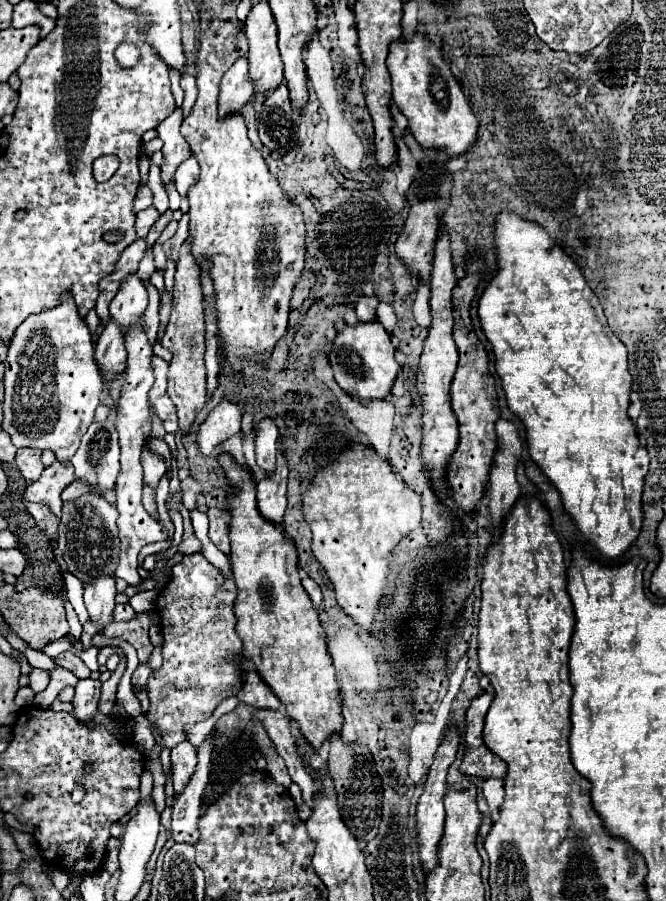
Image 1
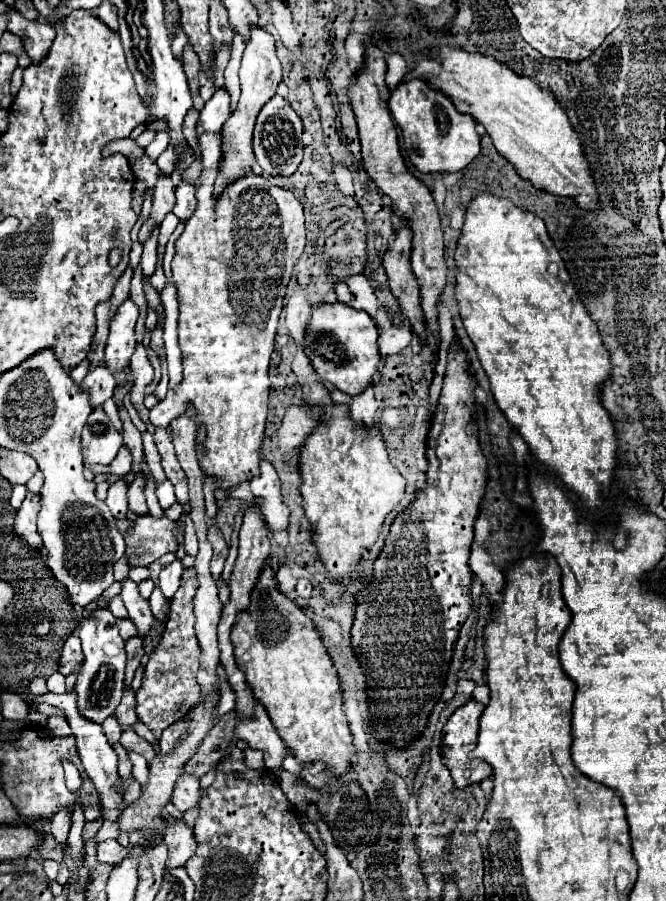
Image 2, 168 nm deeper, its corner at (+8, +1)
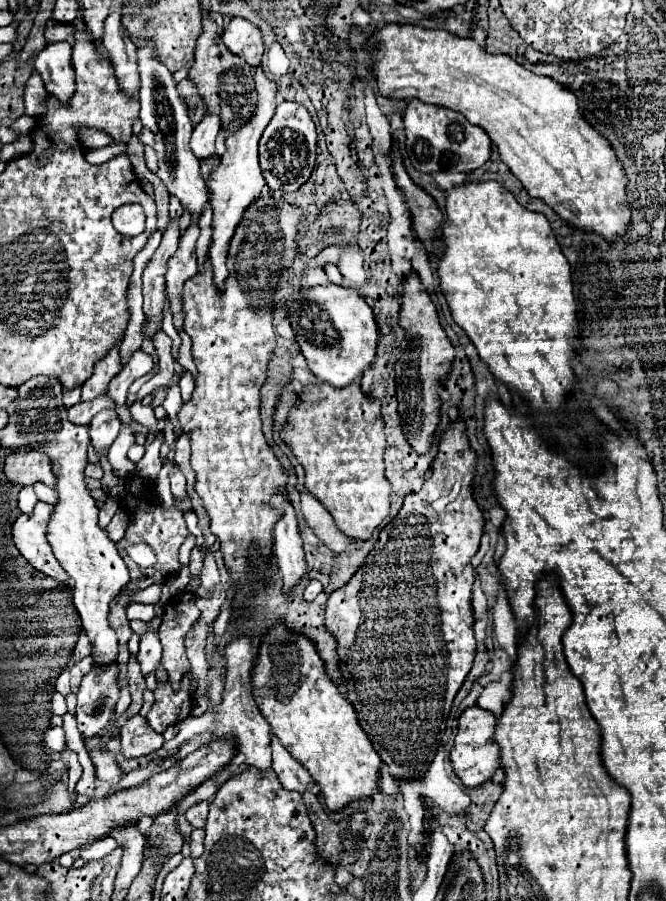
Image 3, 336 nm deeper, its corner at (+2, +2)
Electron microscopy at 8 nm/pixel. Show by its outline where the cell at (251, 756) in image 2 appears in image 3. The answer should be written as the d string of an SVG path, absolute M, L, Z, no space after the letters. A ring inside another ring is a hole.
M240 635L234 637L226 643L224 649L224 657L226 657L226 689L224 689L224 697L222 703L214 709L208 709L208 713L200 715L200 717L186 717L178 727L180 733L170 741L165 741L162 748L170 751L176 749L180 743L184 743L186 739L190 739L196 733L214 733L216 737L234 737L236 747L240 753L246 755L246 765L256 767L256 769L268 769L272 765L272 755L270 755L270 725L264 719L264 715L260 713L254 697L252 697L252 685L250 685L250 671L254 665L254 657L256 657L256 647L252 643L250 635Z

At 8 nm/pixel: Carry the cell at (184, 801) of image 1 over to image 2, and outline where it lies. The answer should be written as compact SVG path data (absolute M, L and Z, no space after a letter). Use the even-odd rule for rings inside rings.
M172 818L172 824L166 824L166 844L168 844L166 870L180 868L196 852L194 830L188 828L184 824L184 820L178 822L178 820Z

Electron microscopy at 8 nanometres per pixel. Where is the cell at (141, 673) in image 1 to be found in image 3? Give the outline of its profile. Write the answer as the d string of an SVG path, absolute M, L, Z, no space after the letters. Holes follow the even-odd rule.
M136 715L130 717L120 729L120 743L124 757L140 757L148 755L162 747L164 737L158 735L146 721L146 717Z

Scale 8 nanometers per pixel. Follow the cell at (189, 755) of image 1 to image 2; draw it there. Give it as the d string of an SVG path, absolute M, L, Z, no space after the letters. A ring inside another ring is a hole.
M182 774L174 786L174 794L172 794L172 804L180 810L186 812L190 808L198 806L198 800L202 796L200 790L200 782L196 778L192 778L190 774Z

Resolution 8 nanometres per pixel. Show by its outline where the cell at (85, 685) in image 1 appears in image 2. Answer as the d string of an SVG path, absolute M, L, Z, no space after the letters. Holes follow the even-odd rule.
M66 692L66 694L44 694L44 696L32 696L32 702L34 704L40 704L40 702L48 702L50 706L56 706L60 710L66 712L66 718L68 718L68 724L72 728L72 734L76 738L76 748L78 748L78 756L84 764L84 770L88 774L88 778L94 782L98 794L100 794L100 808L102 808L102 826L98 830L96 835L98 842L106 840L106 838L114 838L118 840L120 838L120 830L116 826L116 818L120 818L120 810L124 810L124 798L122 794L116 790L116 782L118 782L118 756L114 752L114 748L108 744L104 732L102 732L102 726L96 724L96 722L90 722L86 718L80 716L78 708L76 708L76 692Z

